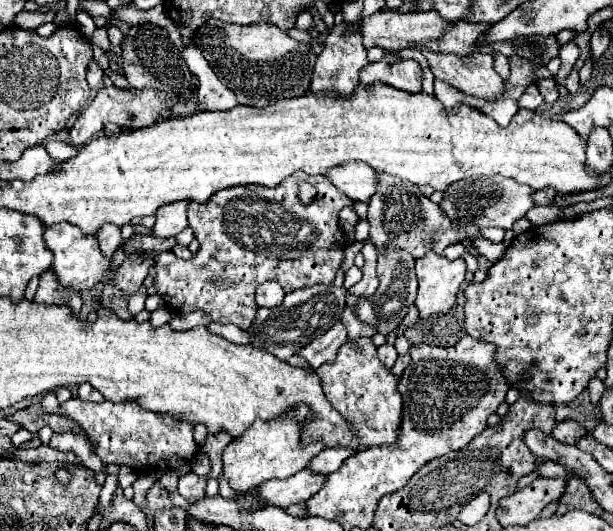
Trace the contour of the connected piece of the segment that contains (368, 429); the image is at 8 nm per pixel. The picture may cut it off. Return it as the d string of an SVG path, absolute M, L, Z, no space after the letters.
M359 338L355 342L347 340L341 346L341 352L337 352L337 360L333 364L317 368L317 376L321 378L323 394L351 424L351 432L363 448L393 444L397 440L403 410L403 400L397 392L399 378L379 360L371 338Z

